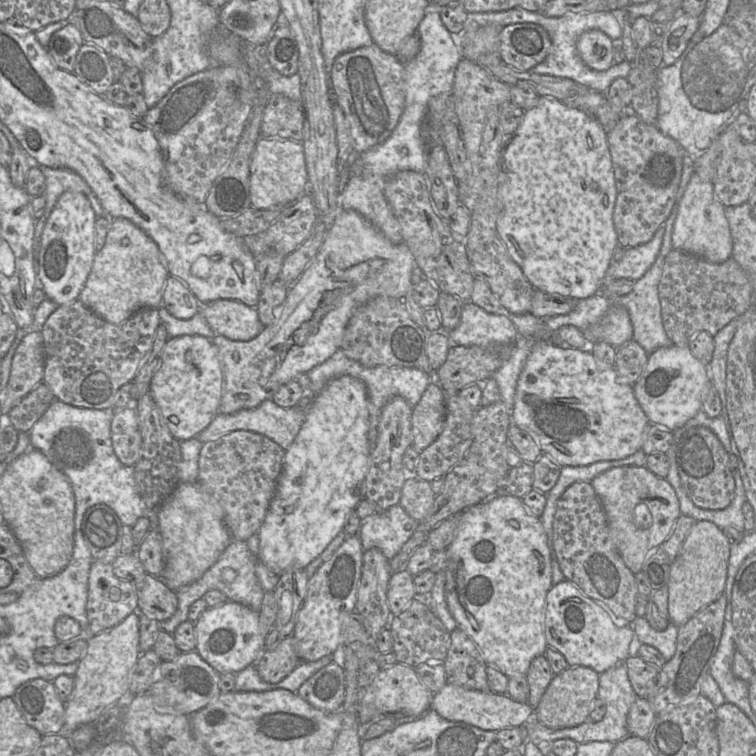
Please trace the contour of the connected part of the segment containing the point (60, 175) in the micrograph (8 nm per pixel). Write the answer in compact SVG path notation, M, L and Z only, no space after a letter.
M40 166L41 171L46 180L46 188L44 195L46 199L45 211L43 215L36 221L33 248L35 248L34 257L39 261L41 235L53 207L57 200L64 192L80 192L84 194L90 201L91 206L95 212L95 217L103 214L105 211L98 198L92 192L92 189L87 182L76 172L66 168L51 168L47 166Z

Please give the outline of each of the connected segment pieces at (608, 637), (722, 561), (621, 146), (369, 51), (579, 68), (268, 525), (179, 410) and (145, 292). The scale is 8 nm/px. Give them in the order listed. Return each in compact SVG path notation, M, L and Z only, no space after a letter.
M568 580L553 585L547 593L544 632L548 647L560 652L569 667L588 667L599 675L616 664L624 662L630 655L637 654L637 646L641 644L636 641L636 634L629 625L625 627L615 626L600 605L585 596Z
M697 521L689 531L684 543L671 563L668 588L668 620L675 626L684 625L690 618L704 607L724 594L730 556L730 544L722 529L709 521Z
M626 112L607 130L607 143L616 184L613 223L618 244L624 248L649 242L670 216L676 201L683 169L684 151L672 138L664 135L656 124L647 124L634 112Z
M376 44L342 53L334 60L332 82L336 103L344 112L357 155L384 143L396 127L405 105L404 65L398 56L384 52Z
M515 7L506 11L468 13L468 18L480 26L494 24L504 27L518 23L534 23L542 26L550 37L551 46L545 60L529 70L537 74L568 78L592 90L605 93L616 78L627 78L632 68L632 63L624 60L619 64L612 65L608 70L596 71L585 65L577 51L579 36L589 30L598 29L612 40L621 40L622 28L613 11L567 13L561 17L548 17L541 12Z
M344 375L331 380L310 403L297 436L285 451L283 467L273 498L258 530L258 560L279 576L291 568L305 568L344 530L349 512L365 498L365 477L369 468L369 410L366 385Z
M183 335L169 338L164 345L150 393L171 435L185 441L197 437L219 413L223 384L221 362L211 340L200 335Z
M115 218L78 299L103 320L122 324L139 309L162 305L168 276L166 259L154 240L133 222Z

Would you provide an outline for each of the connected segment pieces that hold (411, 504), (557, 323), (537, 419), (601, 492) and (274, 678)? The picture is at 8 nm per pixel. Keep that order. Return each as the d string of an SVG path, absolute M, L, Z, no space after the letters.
M411 477L404 482L399 504L411 518L422 521L432 509L435 498L430 482Z
M597 293L578 300L575 309L566 315L556 315L545 319L548 331L557 332L562 326L575 326L581 331L597 323L613 304L604 294Z
M549 340L536 341L529 356L526 359L524 367L519 375L514 405L511 411L511 424L531 433L538 441L542 455L547 455L553 459L559 466L587 466L601 461L615 461L625 459L637 451L641 450L644 432L650 424L647 416L640 407L633 391L633 385L622 382L614 368L601 369L601 365L596 361L589 350L563 349L554 345Z
M624 466L607 470L591 480L606 518L611 538L625 565L635 575L642 570L647 556L668 538L681 515L675 490L665 478L654 475L646 466Z
M292 634L282 639L273 650L264 650L260 653L256 668L259 676L265 682L276 684L287 677L299 661Z

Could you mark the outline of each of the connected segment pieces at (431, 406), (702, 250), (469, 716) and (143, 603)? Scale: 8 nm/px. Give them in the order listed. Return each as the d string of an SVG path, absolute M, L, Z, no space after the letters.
M433 381L412 410L412 447L418 453L432 444L441 433L445 415L444 391L436 381Z
M695 172L679 203L672 231L672 247L713 263L722 263L732 257L733 242L725 206L715 196L713 183L702 180Z
M448 683L433 695L430 710L436 711L448 721L463 722L484 731L495 732L506 728L522 727L534 718L534 708L528 703L515 702L506 694L469 690Z
M145 573L135 583L137 593L137 612L158 622L169 619L177 610L176 591L171 590L157 577Z

